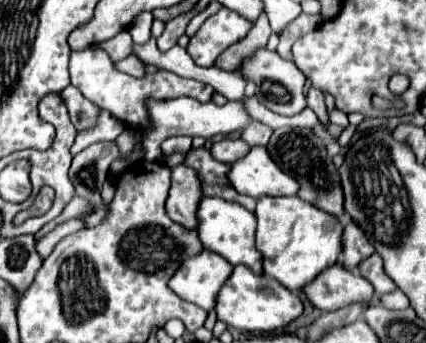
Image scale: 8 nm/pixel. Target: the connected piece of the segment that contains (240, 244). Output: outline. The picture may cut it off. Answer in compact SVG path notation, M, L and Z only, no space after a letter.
M203 196L197 210L197 234L207 250L221 254L229 264L245 264L253 272L261 274L261 254L255 248L255 214L245 210L237 202L227 202L223 198Z

